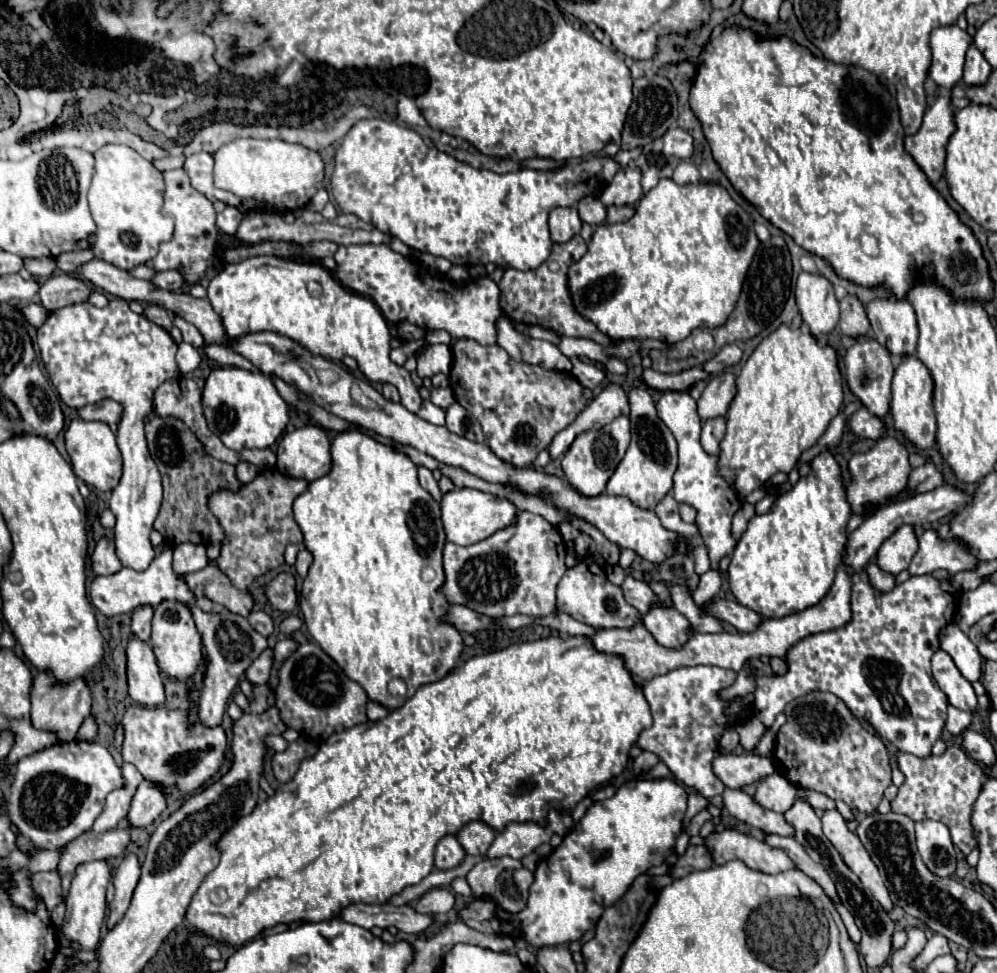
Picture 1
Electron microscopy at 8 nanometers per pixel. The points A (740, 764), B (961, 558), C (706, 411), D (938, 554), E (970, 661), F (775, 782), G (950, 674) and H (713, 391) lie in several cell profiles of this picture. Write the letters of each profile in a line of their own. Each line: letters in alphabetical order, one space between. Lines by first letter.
A
B D
C H
E
F
G

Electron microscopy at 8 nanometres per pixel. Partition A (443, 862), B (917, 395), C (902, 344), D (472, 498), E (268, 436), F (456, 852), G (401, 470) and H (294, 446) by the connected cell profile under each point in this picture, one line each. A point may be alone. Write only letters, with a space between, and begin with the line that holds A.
A F
B
C
D
E
G
H

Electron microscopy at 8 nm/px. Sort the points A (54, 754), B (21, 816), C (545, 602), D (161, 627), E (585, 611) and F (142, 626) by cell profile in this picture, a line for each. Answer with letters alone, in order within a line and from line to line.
A B
C
D
E
F

